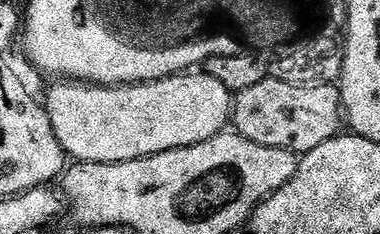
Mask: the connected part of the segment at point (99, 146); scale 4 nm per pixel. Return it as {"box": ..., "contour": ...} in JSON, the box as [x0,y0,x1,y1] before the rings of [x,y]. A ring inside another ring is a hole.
{"box":[46,74,234,164],"contour":[[[177,74],[175,76],[163,76],[161,80],[145,80],[143,84],[118,84],[115,86],[101,86],[99,84],[89,84],[87,82],[56,82],[48,92],[46,99],[46,111],[50,122],[54,126],[54,134],[58,142],[62,145],[65,153],[73,161],[85,164],[117,164],[118,162],[130,162],[131,160],[141,160],[154,154],[169,152],[175,148],[185,148],[206,142],[210,138],[220,135],[229,127],[231,119],[231,105],[234,99],[233,93],[228,91],[218,78],[210,78],[207,74],[192,76],[193,74]]]}

